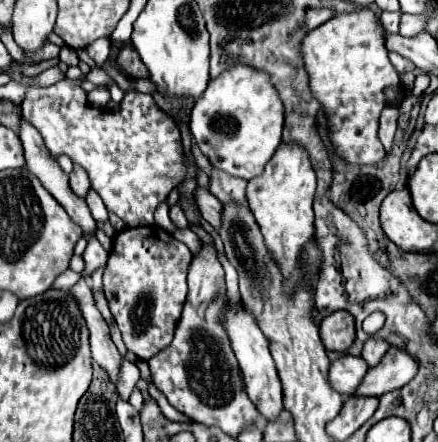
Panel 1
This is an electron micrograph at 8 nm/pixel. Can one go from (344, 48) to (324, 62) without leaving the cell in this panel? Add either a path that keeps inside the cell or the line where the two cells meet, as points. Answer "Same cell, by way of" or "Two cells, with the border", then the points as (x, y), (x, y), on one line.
Same cell, by way of (337, 62)

